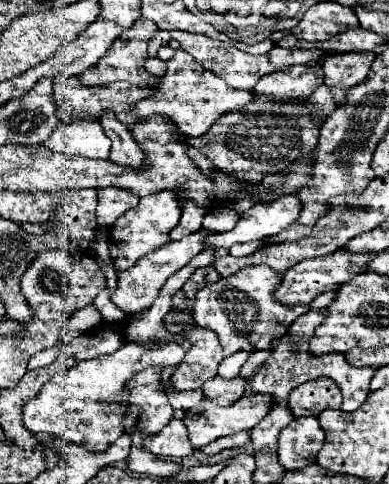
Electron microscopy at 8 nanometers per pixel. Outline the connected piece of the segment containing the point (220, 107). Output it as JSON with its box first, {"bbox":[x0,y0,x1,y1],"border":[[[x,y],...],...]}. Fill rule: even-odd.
{"bbox":[136,49,254,137],"border":[[[178,49],[174,59],[168,61],[168,71],[164,77],[160,77],[160,83],[156,83],[154,87],[154,95],[138,101],[136,103],[136,115],[140,117],[150,117],[150,115],[168,115],[176,127],[190,137],[200,137],[208,131],[208,127],[224,113],[236,109],[236,107],[244,107],[252,101],[254,93],[250,91],[236,91],[232,87],[228,87],[218,75],[206,71],[202,65],[198,65],[194,61],[192,55],[188,55],[186,51]]]}

